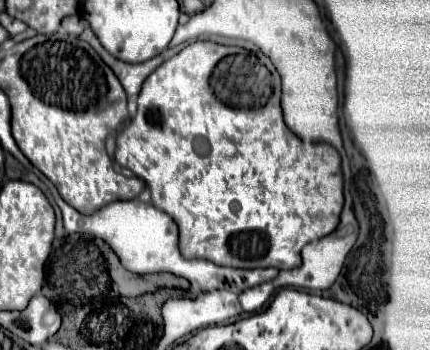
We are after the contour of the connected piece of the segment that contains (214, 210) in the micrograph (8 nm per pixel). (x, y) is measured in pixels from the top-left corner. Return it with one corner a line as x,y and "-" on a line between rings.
193,41
189,43
185,49
181,49
177,55
173,55
171,59
167,59
161,67
157,67
143,83
143,89
139,93
139,99
137,99
137,115
123,127
123,131
119,133
117,137
117,149
115,149
115,161
133,171
139,179
143,179
147,183
147,187
151,189
151,199
153,199
153,205
161,211
165,211
167,215
173,217
173,221
179,225
179,247
181,247
181,255
185,259
195,259
195,257
201,257
201,259
207,259
207,261
213,261
215,265
223,265
223,267
241,267
241,269
257,269
257,267
275,267
275,269
295,269
301,265
301,249
309,243
309,241
315,241
315,239
321,239
325,235
329,235
337,225
339,225
339,215
341,215
341,209
343,209
343,171
341,171
341,157
339,153
327,145
327,143
309,143
309,141
301,141
295,133
289,131
289,127
285,125
283,121
283,113
281,113
281,77
277,73
277,69
273,67
273,63
269,61
269,57
265,57
263,53
251,53
247,49
241,49
241,47
227,47
227,45
219,45
219,43
213,43
213,41

